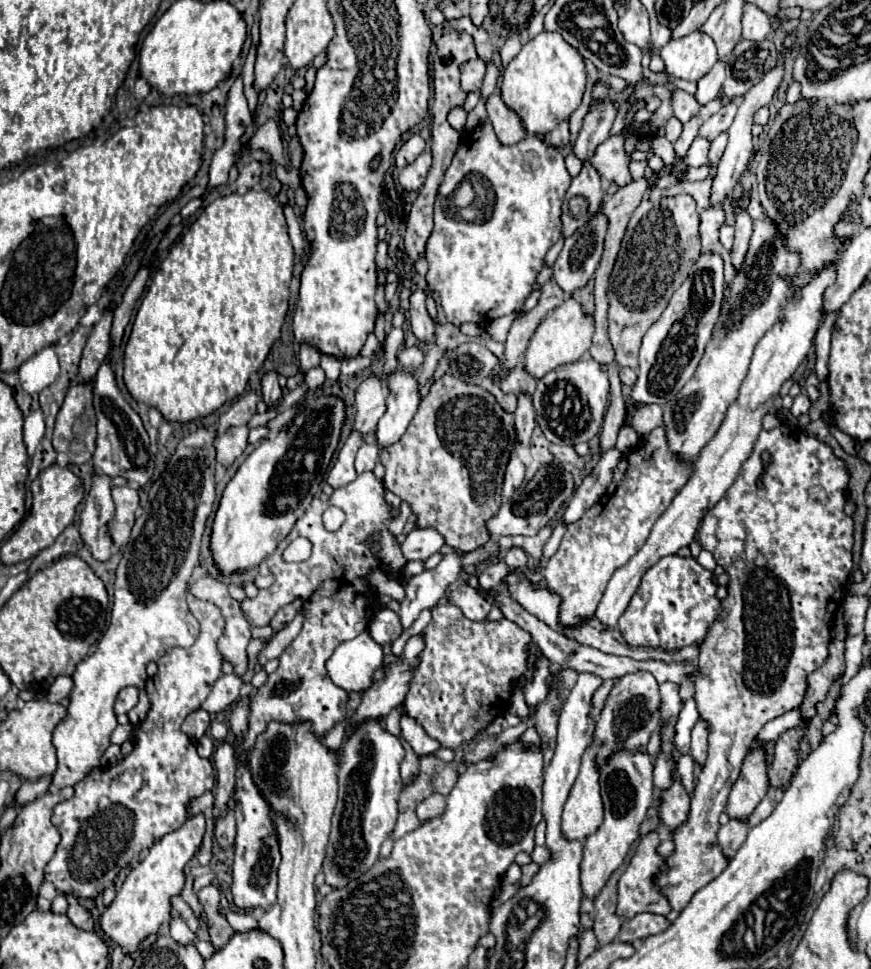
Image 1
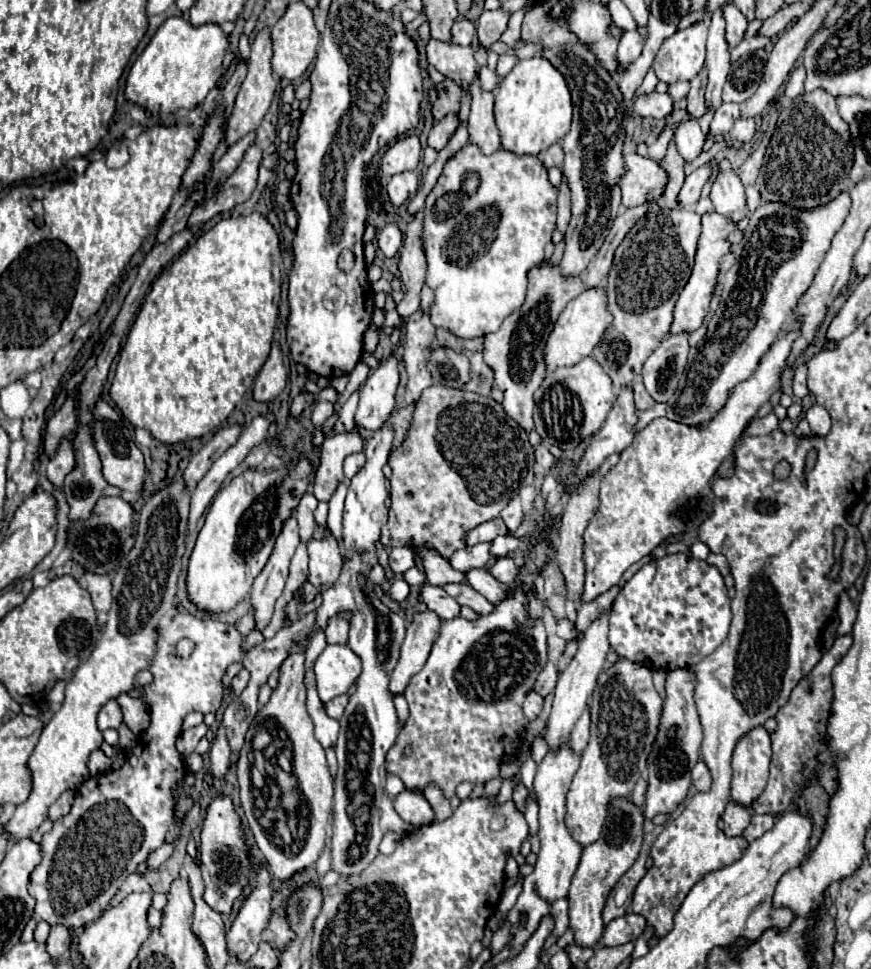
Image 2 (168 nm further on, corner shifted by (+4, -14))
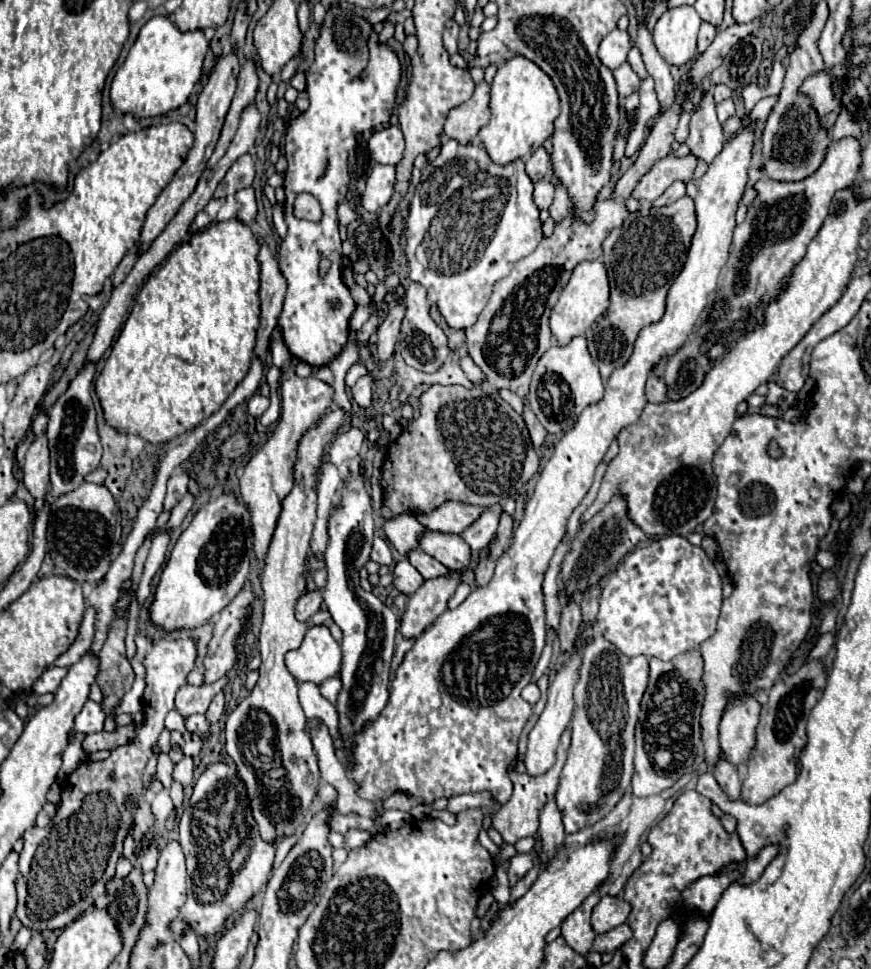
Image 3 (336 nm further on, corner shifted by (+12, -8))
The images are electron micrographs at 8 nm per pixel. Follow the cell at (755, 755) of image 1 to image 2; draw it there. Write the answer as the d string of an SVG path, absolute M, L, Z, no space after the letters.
M765 728L745 734L733 752L731 802L749 808L765 790L771 762L771 742Z

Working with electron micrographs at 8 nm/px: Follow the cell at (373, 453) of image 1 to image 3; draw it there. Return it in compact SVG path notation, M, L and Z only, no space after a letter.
M349 428L347 432L335 436L331 448L329 448L329 462L335 466L341 466L355 458L363 444L363 432L359 428Z

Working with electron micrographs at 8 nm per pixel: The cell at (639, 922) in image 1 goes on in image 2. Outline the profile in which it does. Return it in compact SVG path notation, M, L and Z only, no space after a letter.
M625 914L621 918L615 918L605 926L603 942L605 946L621 946L635 938L639 938L647 928L647 922L639 914Z

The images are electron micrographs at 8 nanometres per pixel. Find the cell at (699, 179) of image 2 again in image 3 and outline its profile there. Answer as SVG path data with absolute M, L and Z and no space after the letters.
M673 182L657 200L653 200L653 206L667 206L679 200L685 194L685 184L683 182Z

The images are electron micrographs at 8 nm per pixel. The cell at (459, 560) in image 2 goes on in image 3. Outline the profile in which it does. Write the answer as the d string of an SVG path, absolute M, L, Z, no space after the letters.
M493 504L489 508L485 508L485 512L469 528L465 528L465 532L461 536L463 536L463 540L467 540L471 550L481 550L481 548L489 546L489 542L495 538L495 530L499 526L501 512L503 512L503 506Z

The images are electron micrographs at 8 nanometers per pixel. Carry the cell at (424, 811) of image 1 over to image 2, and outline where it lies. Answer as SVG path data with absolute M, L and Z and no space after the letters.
M403 790L401 794L395 796L393 804L395 804L395 812L405 822L413 824L415 828L419 828L423 824L431 824L435 820L435 812L433 812L431 804L423 798L423 794L419 790Z

